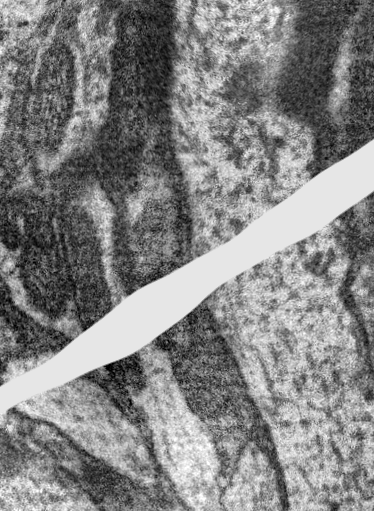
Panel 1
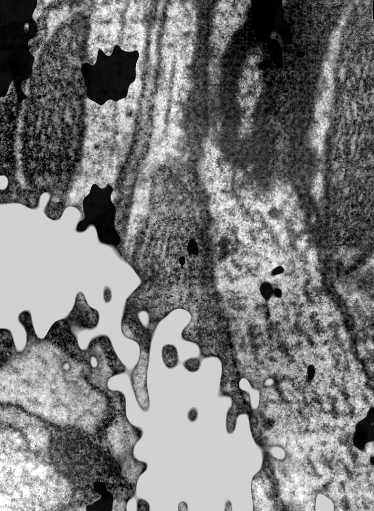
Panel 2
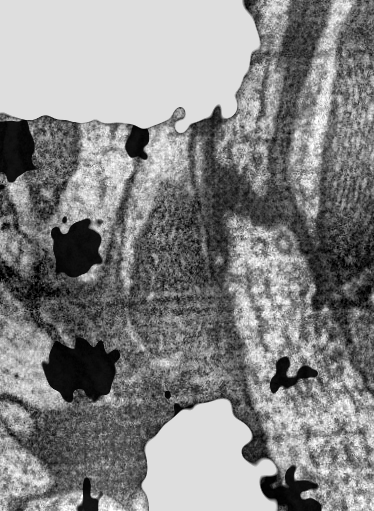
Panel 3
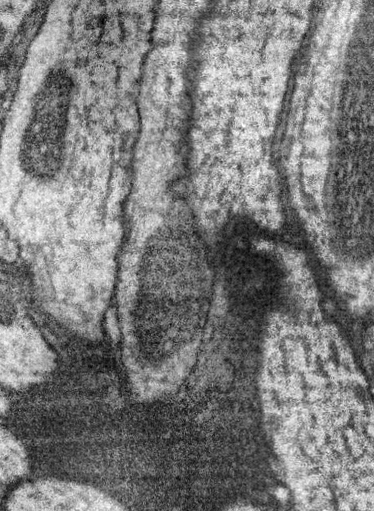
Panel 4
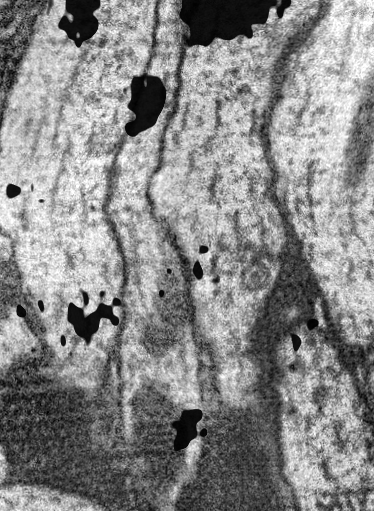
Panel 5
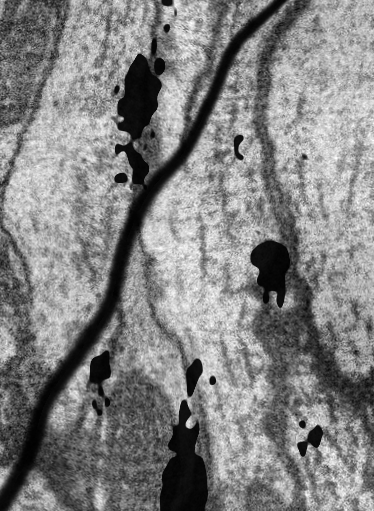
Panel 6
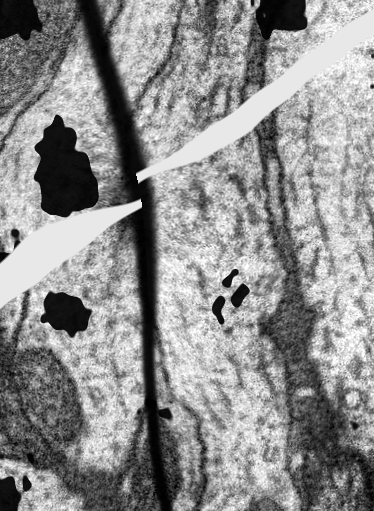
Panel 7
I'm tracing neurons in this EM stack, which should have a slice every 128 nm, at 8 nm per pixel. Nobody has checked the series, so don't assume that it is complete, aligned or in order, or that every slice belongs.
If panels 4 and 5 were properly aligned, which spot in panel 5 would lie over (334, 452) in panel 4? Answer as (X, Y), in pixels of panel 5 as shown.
(325, 454)

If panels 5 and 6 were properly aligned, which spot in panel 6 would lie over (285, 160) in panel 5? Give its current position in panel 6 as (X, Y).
(280, 144)

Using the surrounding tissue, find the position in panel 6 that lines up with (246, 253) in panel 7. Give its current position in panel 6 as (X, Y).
(244, 214)

